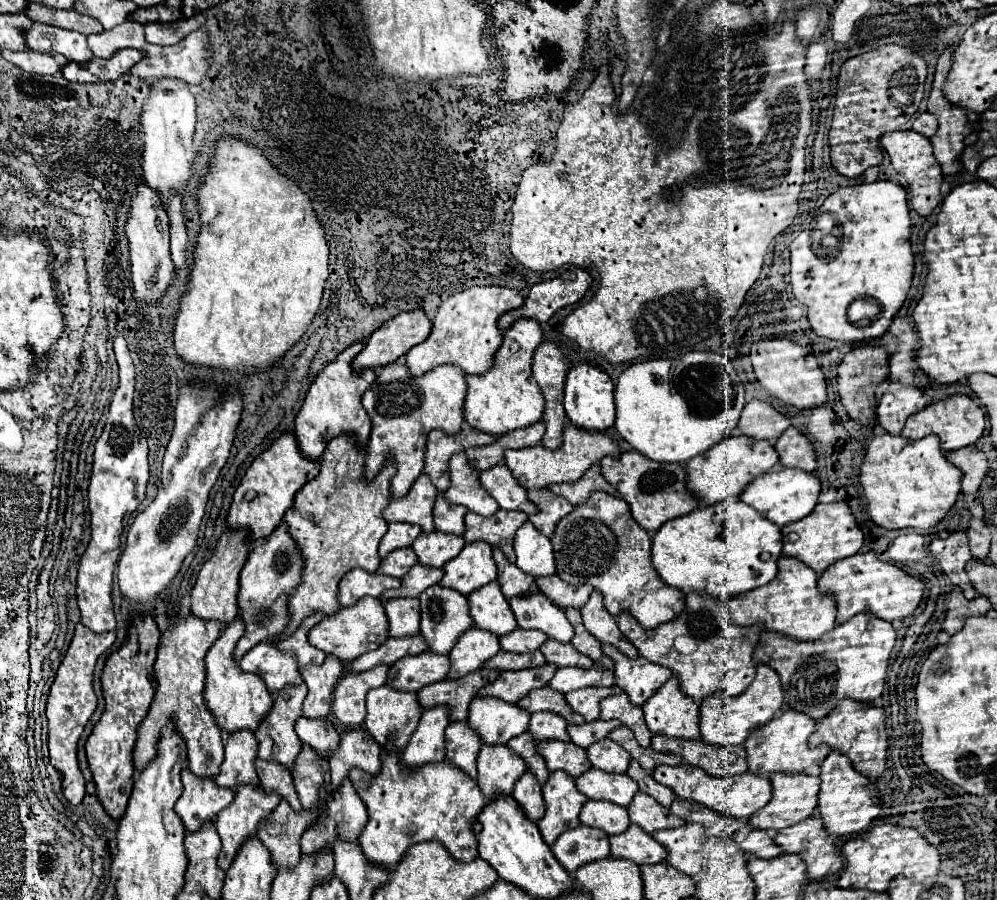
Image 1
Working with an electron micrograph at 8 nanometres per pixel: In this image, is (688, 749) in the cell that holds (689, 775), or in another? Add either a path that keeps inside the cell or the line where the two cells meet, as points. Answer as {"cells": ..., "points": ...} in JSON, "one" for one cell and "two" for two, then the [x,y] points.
{"cells":"two","points":[[682,763],[703,768],[712,776],[735,776],[748,771]]}

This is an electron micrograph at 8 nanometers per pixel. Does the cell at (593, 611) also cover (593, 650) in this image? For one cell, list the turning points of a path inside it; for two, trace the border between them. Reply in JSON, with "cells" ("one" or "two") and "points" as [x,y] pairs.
{"cells":"two","points":[[580,609],[582,622],[584,623],[586,630],[588,630],[590,634],[593,634],[601,642],[601,644]]}

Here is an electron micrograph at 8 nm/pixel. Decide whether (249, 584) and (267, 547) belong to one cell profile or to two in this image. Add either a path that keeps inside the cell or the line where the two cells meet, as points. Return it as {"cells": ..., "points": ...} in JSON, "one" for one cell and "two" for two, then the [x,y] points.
{"cells":"one","points":[[253,565],[266,557]]}

